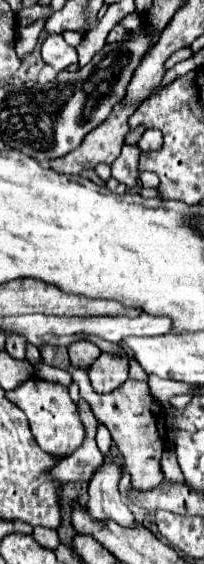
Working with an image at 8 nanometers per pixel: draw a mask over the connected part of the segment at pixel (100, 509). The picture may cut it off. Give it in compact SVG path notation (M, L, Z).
M105 456L105 468L101 468L99 476L95 476L89 482L89 500L87 500L87 512L97 522L117 522L125 528L135 528L137 520L131 514L127 502L119 494L119 468L109 462L109 456Z

